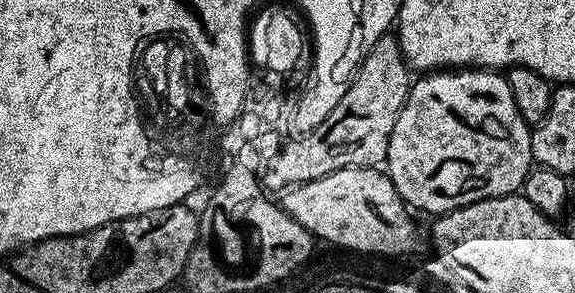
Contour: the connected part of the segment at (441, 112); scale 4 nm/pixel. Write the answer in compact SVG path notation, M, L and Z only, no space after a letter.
M440 69L423 73L412 82L397 125L393 125L385 173L408 208L432 211L432 216L438 217L477 201L516 194L533 170L531 132L521 113L517 113L506 74L495 69Z

